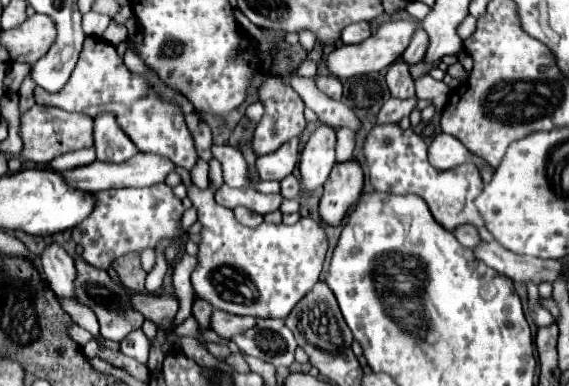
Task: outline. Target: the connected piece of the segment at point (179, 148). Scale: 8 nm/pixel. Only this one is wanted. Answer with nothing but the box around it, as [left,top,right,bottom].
[33,37,197,169]

